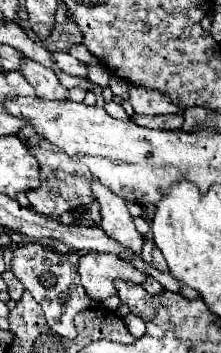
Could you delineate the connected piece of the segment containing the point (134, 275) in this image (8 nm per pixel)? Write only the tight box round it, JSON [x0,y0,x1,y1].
[78,254,146,300]

